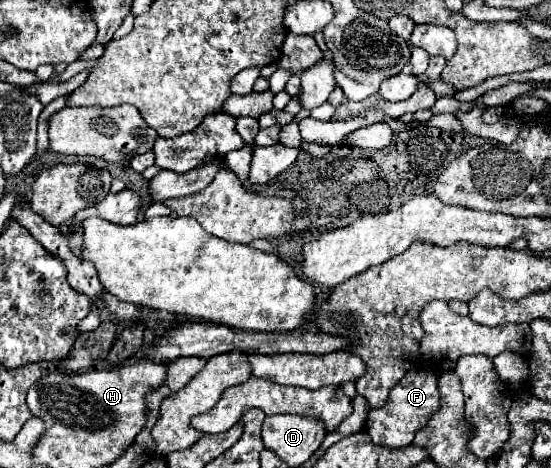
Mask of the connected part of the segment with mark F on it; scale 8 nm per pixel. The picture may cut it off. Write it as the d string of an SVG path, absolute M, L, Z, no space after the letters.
M416 363L413 371L393 387L389 393L389 399L383 407L377 411L369 413L369 437L371 441L377 439L383 447L397 449L407 447L413 443L415 431L421 429L421 425L427 423L427 417L437 411L439 405L439 391L437 391L437 373L433 373L431 368L423 363Z

